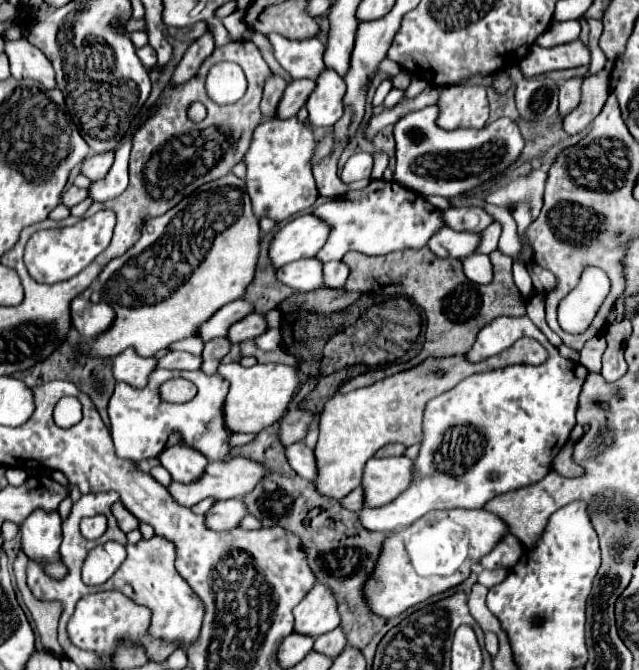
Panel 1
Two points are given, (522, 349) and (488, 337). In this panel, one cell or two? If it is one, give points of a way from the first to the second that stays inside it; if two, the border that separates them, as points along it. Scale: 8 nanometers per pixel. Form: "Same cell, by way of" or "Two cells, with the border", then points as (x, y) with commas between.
Two cells, with the border (541, 344), (534, 338), (524, 337), (518, 339), (506, 351), (488, 358)

